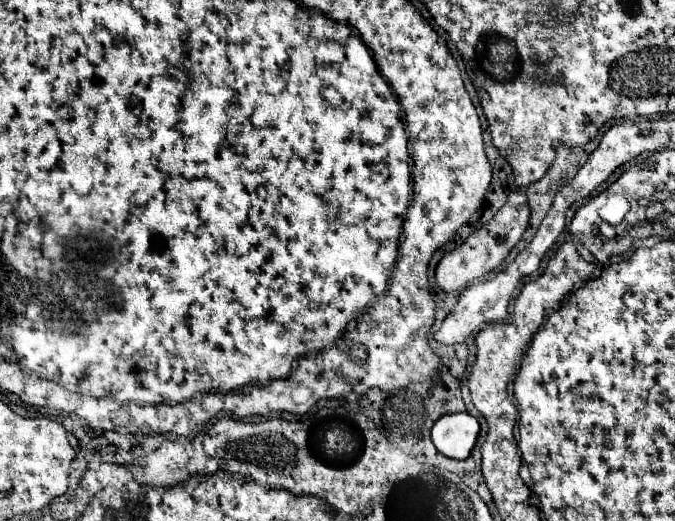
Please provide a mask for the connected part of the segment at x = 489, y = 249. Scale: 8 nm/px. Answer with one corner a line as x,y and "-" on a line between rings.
512,192
508,196
504,208
500,208
486,226
478,228
474,234
470,234
466,238
464,244
460,244
452,252
444,254
444,258
440,260
440,264
436,268
438,286
446,292
462,290
462,288
466,288
468,282
482,278
484,274
498,268
502,264
502,260
510,254
510,250
520,242
524,230
528,228
528,220
530,220
530,208
528,208
528,200
526,200
524,192

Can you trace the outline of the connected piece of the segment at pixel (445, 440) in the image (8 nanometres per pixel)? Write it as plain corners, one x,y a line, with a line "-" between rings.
468,412
442,416
432,426
432,442
436,450
452,460
466,460
476,444
480,424

